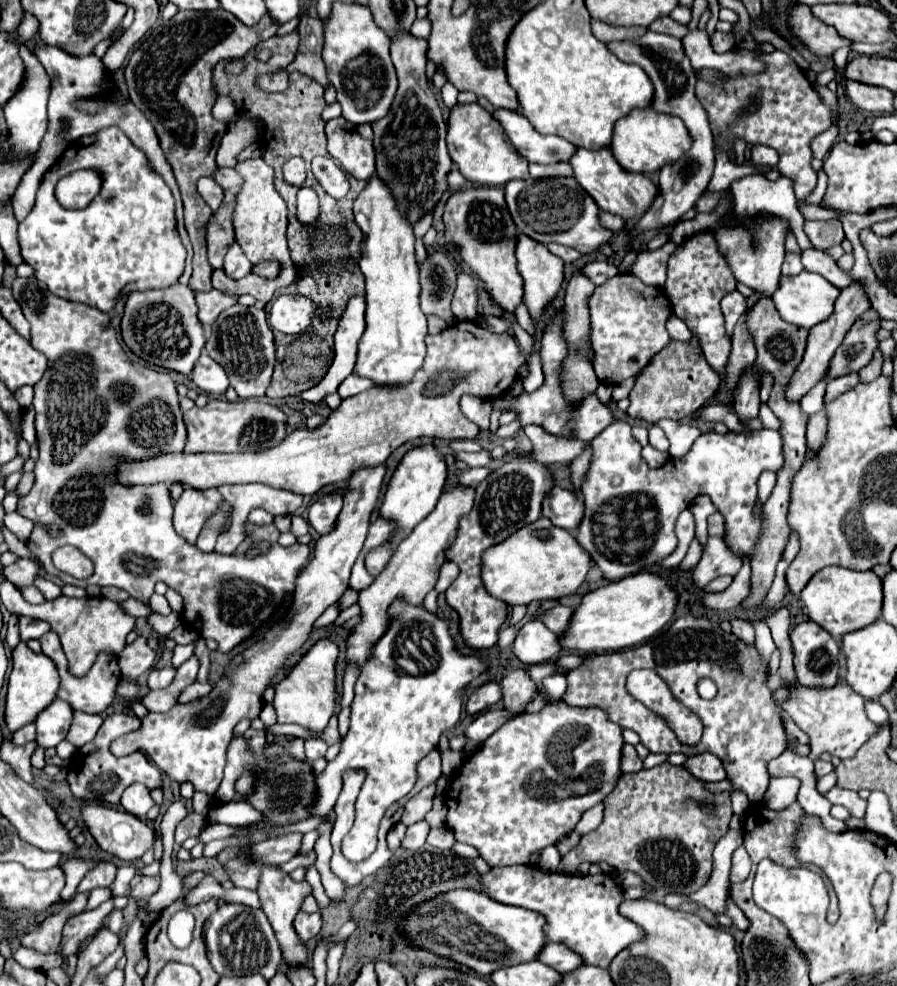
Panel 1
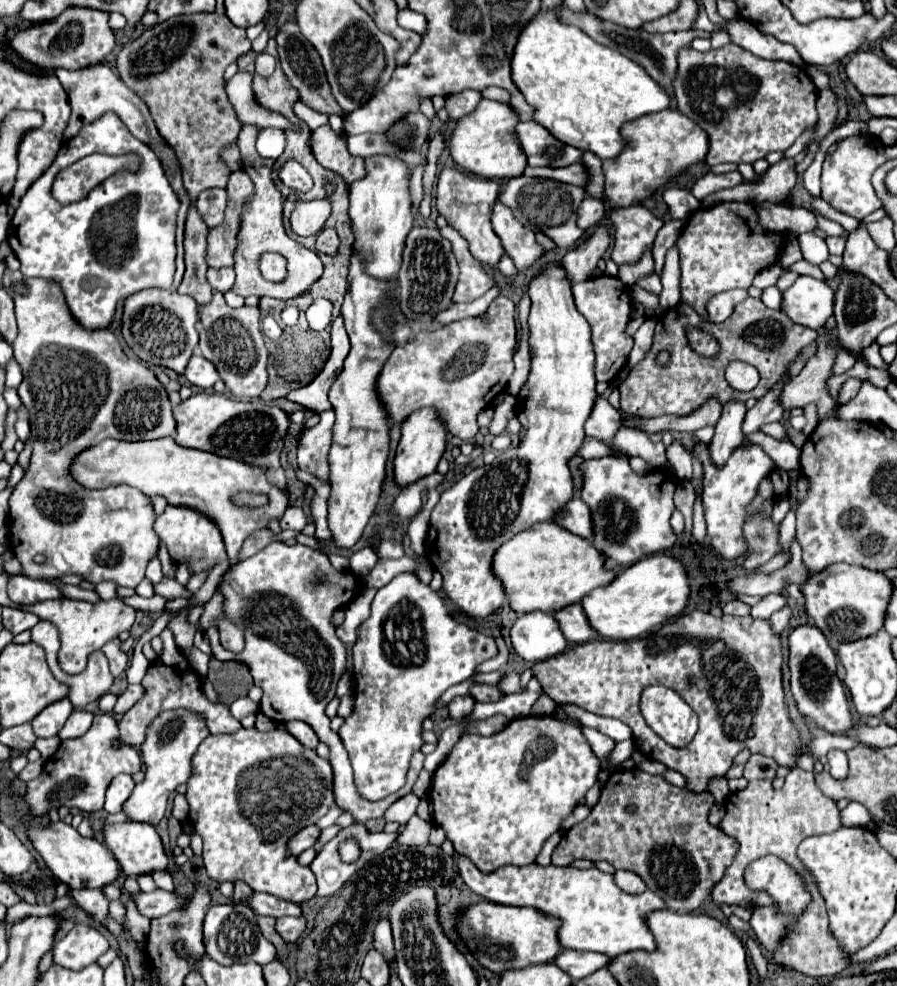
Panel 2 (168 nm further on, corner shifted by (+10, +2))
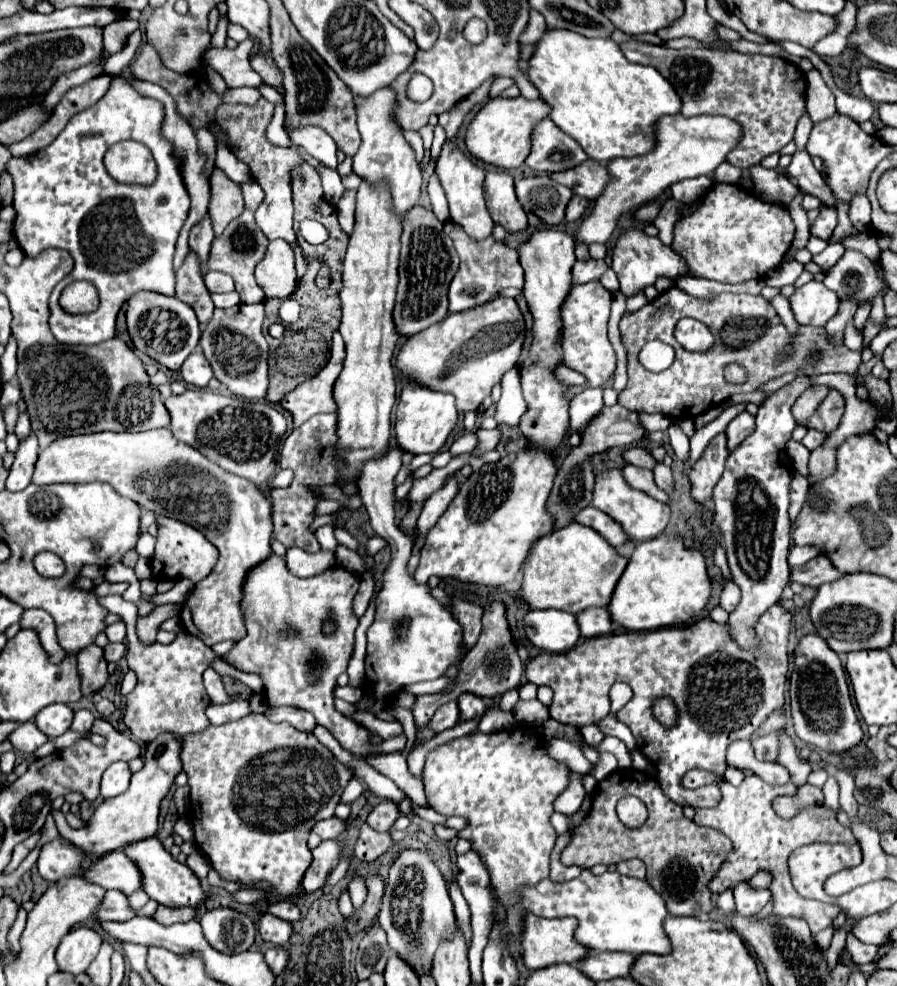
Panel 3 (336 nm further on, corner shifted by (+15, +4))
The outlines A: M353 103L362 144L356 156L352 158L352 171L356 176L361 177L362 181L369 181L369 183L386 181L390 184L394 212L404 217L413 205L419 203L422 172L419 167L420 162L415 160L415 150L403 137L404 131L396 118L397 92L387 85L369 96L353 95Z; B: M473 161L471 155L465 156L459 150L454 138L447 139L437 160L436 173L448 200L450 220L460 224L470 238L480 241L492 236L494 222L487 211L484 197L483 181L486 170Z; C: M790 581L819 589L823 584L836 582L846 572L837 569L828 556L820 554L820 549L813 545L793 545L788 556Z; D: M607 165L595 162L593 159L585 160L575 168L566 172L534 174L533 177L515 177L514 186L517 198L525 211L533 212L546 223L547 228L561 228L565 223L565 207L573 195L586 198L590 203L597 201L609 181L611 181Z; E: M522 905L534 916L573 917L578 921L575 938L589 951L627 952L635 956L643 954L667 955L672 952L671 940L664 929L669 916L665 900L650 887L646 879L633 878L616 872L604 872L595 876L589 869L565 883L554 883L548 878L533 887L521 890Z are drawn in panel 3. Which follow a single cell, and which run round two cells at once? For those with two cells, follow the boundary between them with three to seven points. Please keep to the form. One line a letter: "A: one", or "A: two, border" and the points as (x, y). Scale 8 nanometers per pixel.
A: one
B: one
C: two, border (820, 554), (813, 556), (802, 565), (790, 567)
D: two, border (547, 175), (558, 183), (563, 184), (574, 194)
E: one

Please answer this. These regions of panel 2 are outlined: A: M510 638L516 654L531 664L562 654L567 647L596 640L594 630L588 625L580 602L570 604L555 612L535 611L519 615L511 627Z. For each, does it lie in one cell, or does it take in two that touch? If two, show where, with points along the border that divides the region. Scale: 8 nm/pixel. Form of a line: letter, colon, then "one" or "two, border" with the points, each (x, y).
A: two, border (551, 613), (550, 615), (556, 622), (557, 627), (570, 645)

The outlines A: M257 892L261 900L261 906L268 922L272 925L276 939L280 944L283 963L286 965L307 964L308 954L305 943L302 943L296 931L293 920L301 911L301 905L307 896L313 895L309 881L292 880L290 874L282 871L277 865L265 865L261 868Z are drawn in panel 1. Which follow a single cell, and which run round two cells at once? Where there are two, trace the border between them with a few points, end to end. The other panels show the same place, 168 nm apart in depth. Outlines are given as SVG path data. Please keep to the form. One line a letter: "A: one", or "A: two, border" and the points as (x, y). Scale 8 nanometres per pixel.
A: one

